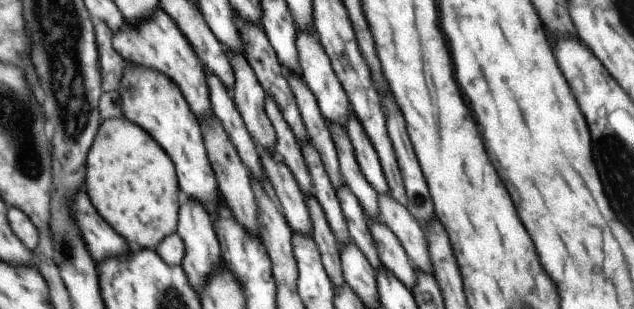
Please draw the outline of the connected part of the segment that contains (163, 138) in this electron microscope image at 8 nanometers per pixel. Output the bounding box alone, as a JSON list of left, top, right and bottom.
[116,61,219,216]

